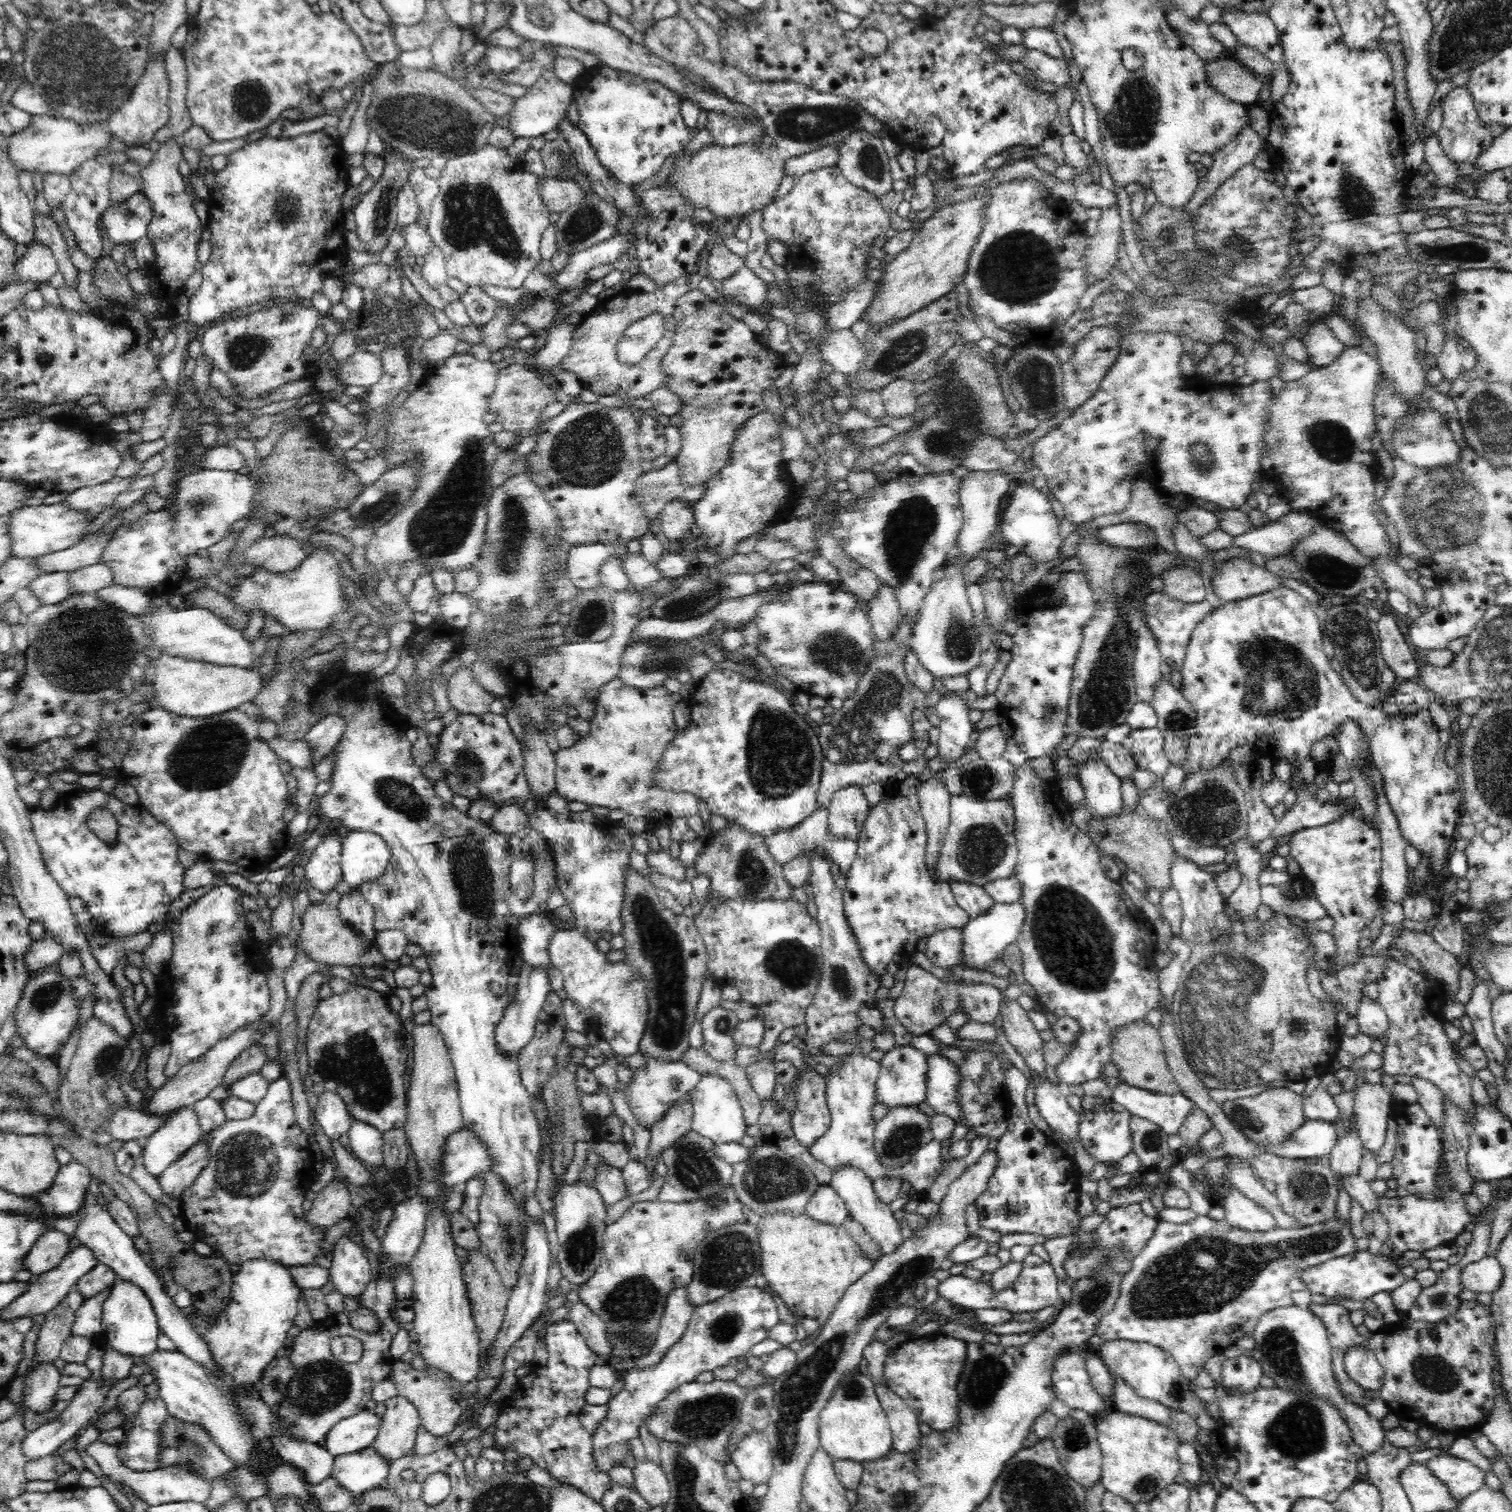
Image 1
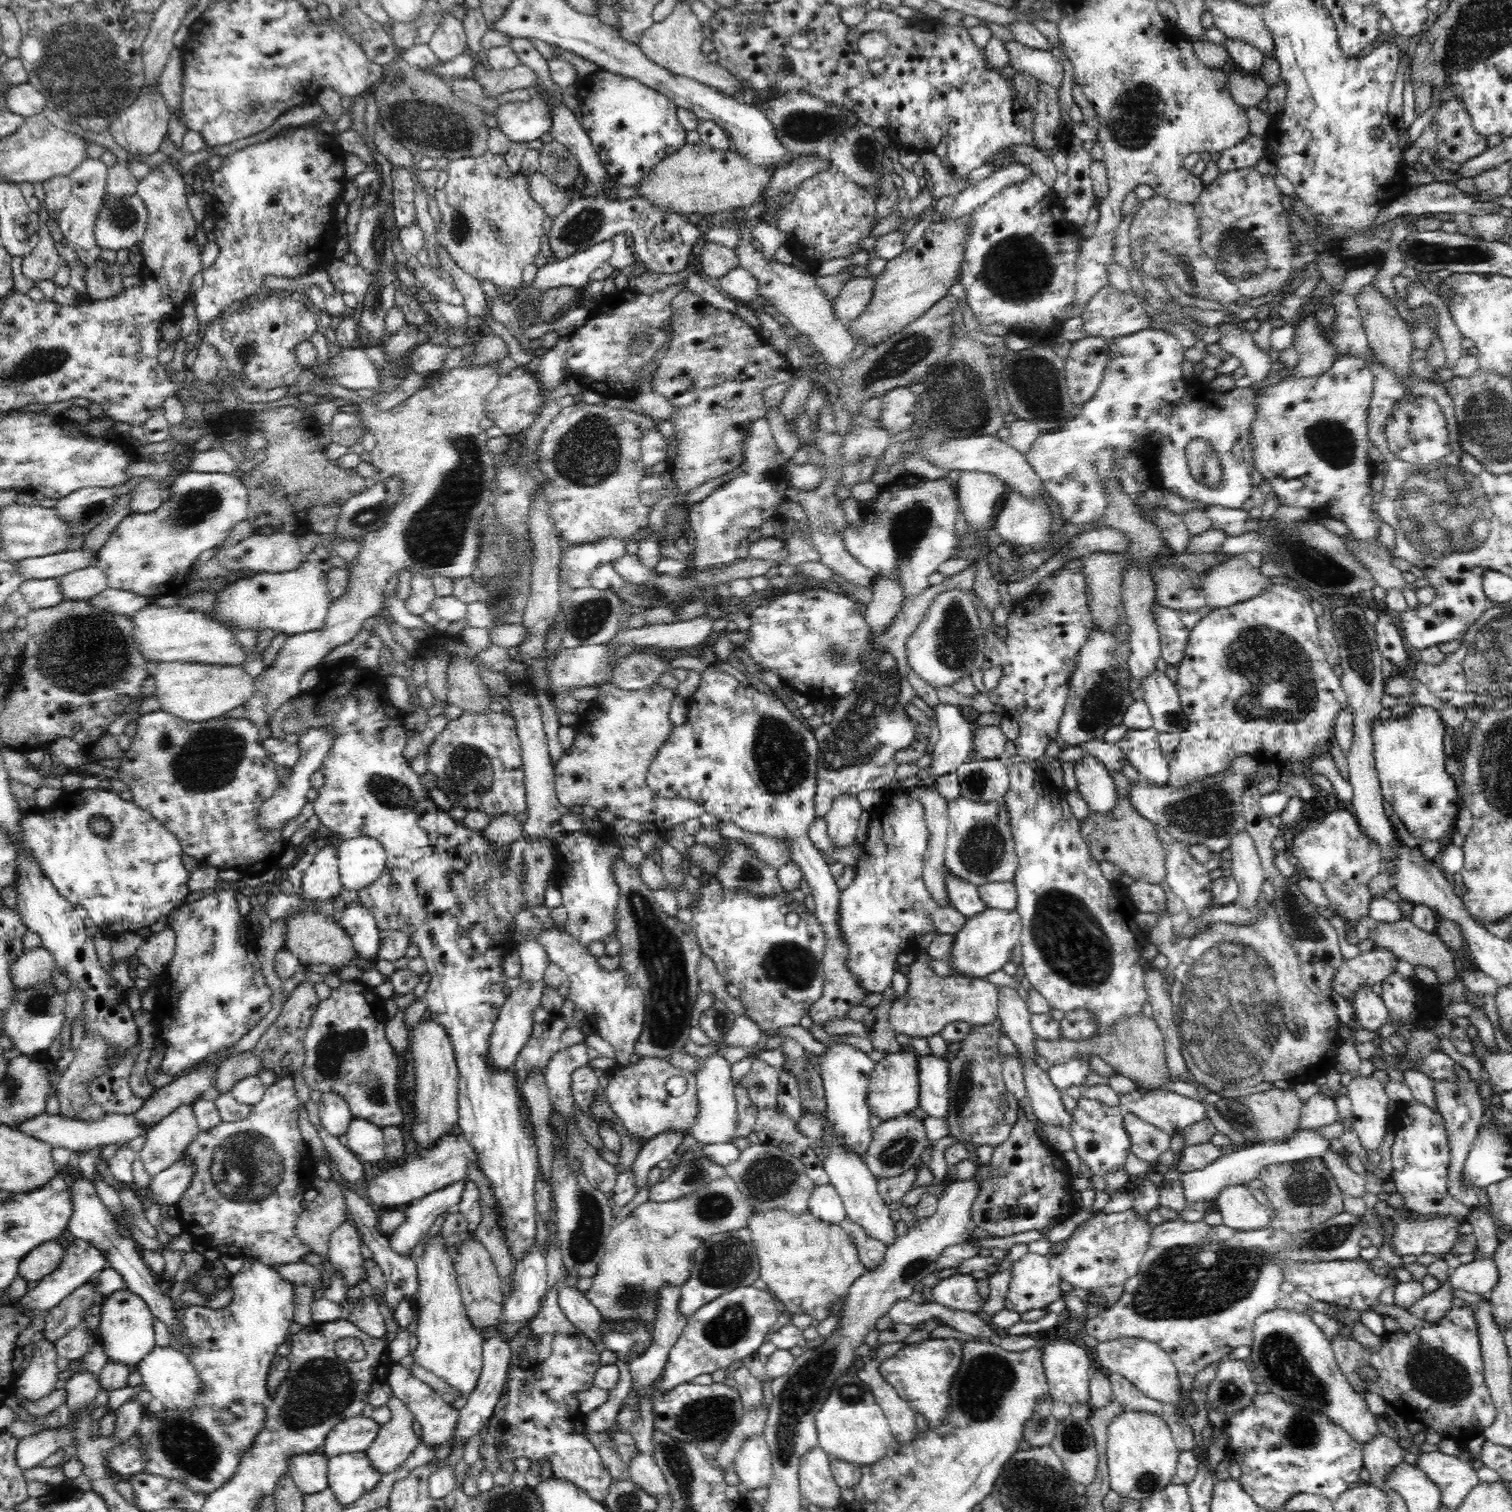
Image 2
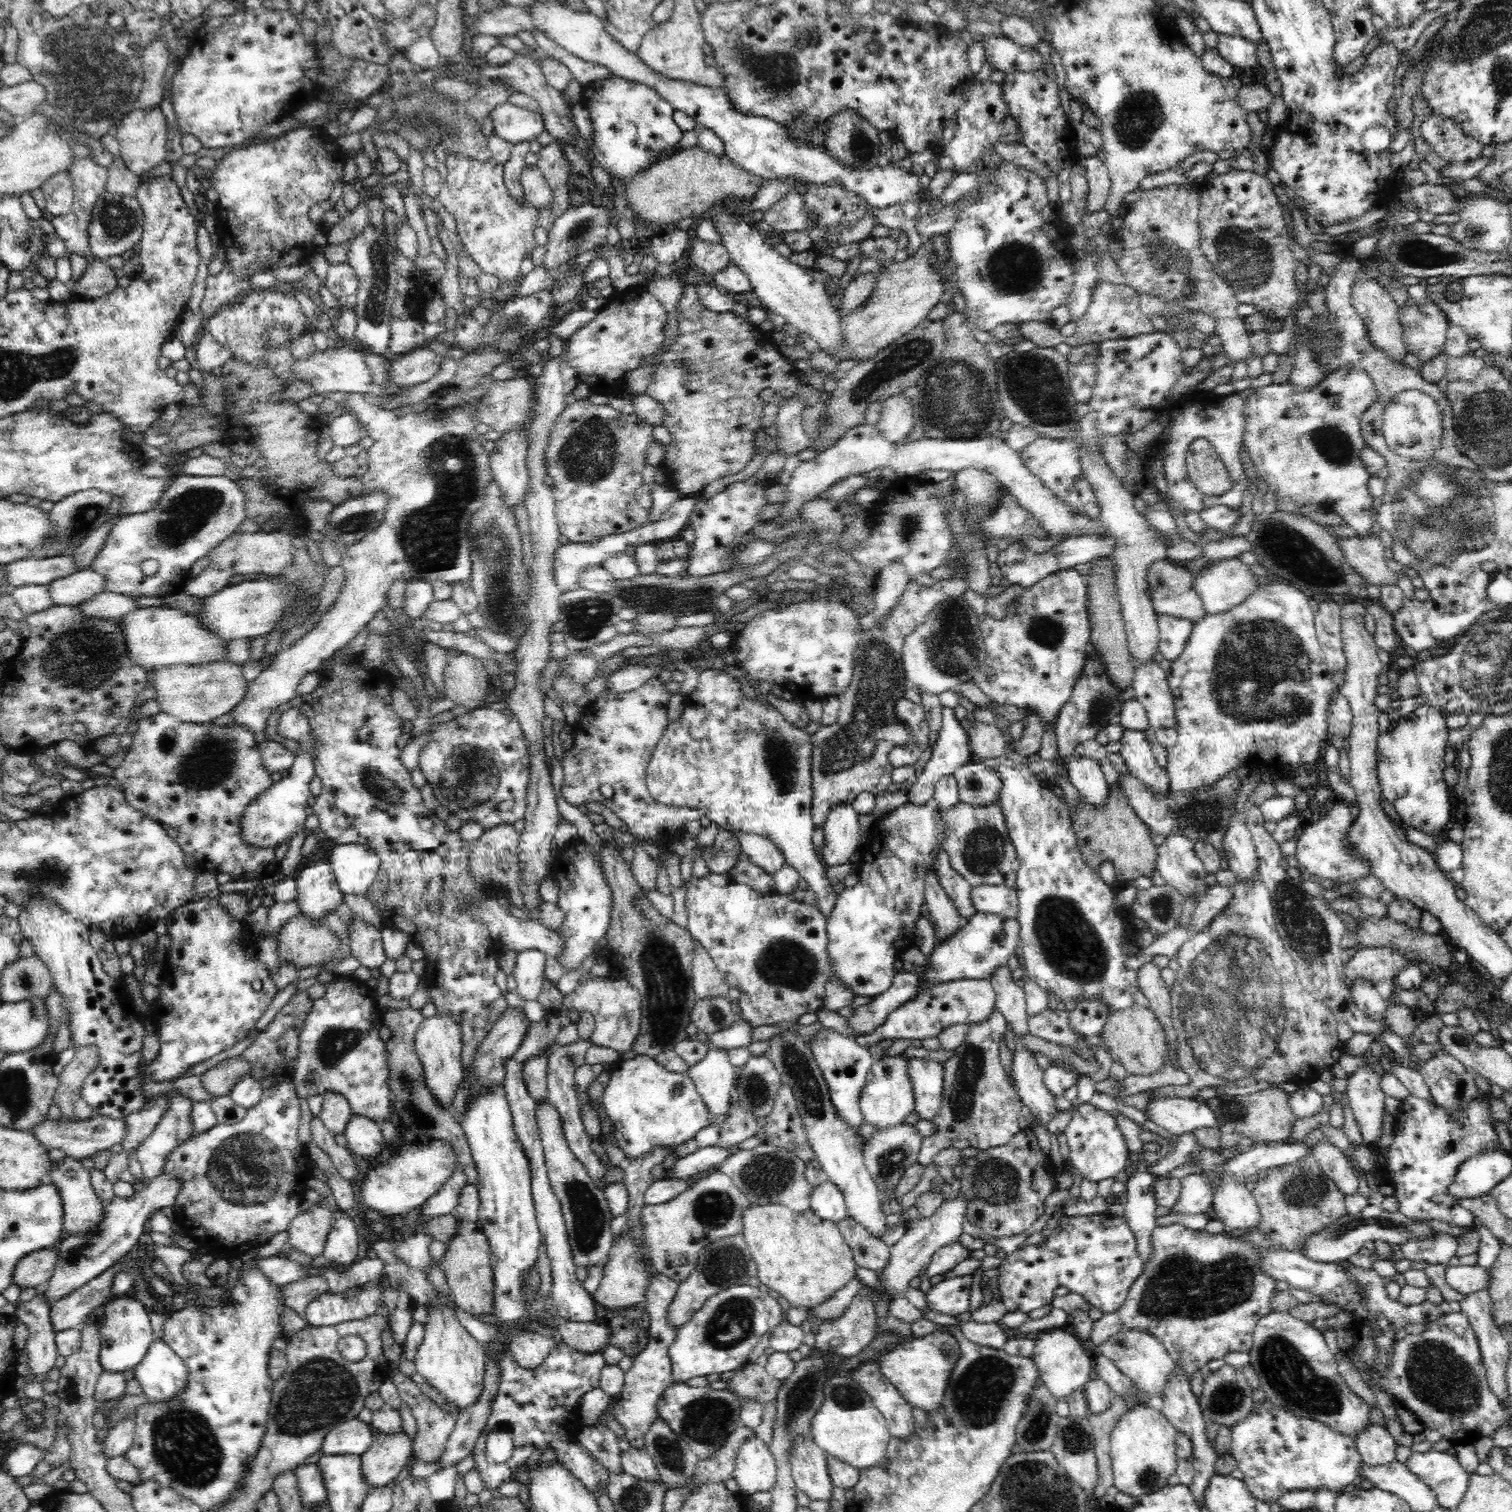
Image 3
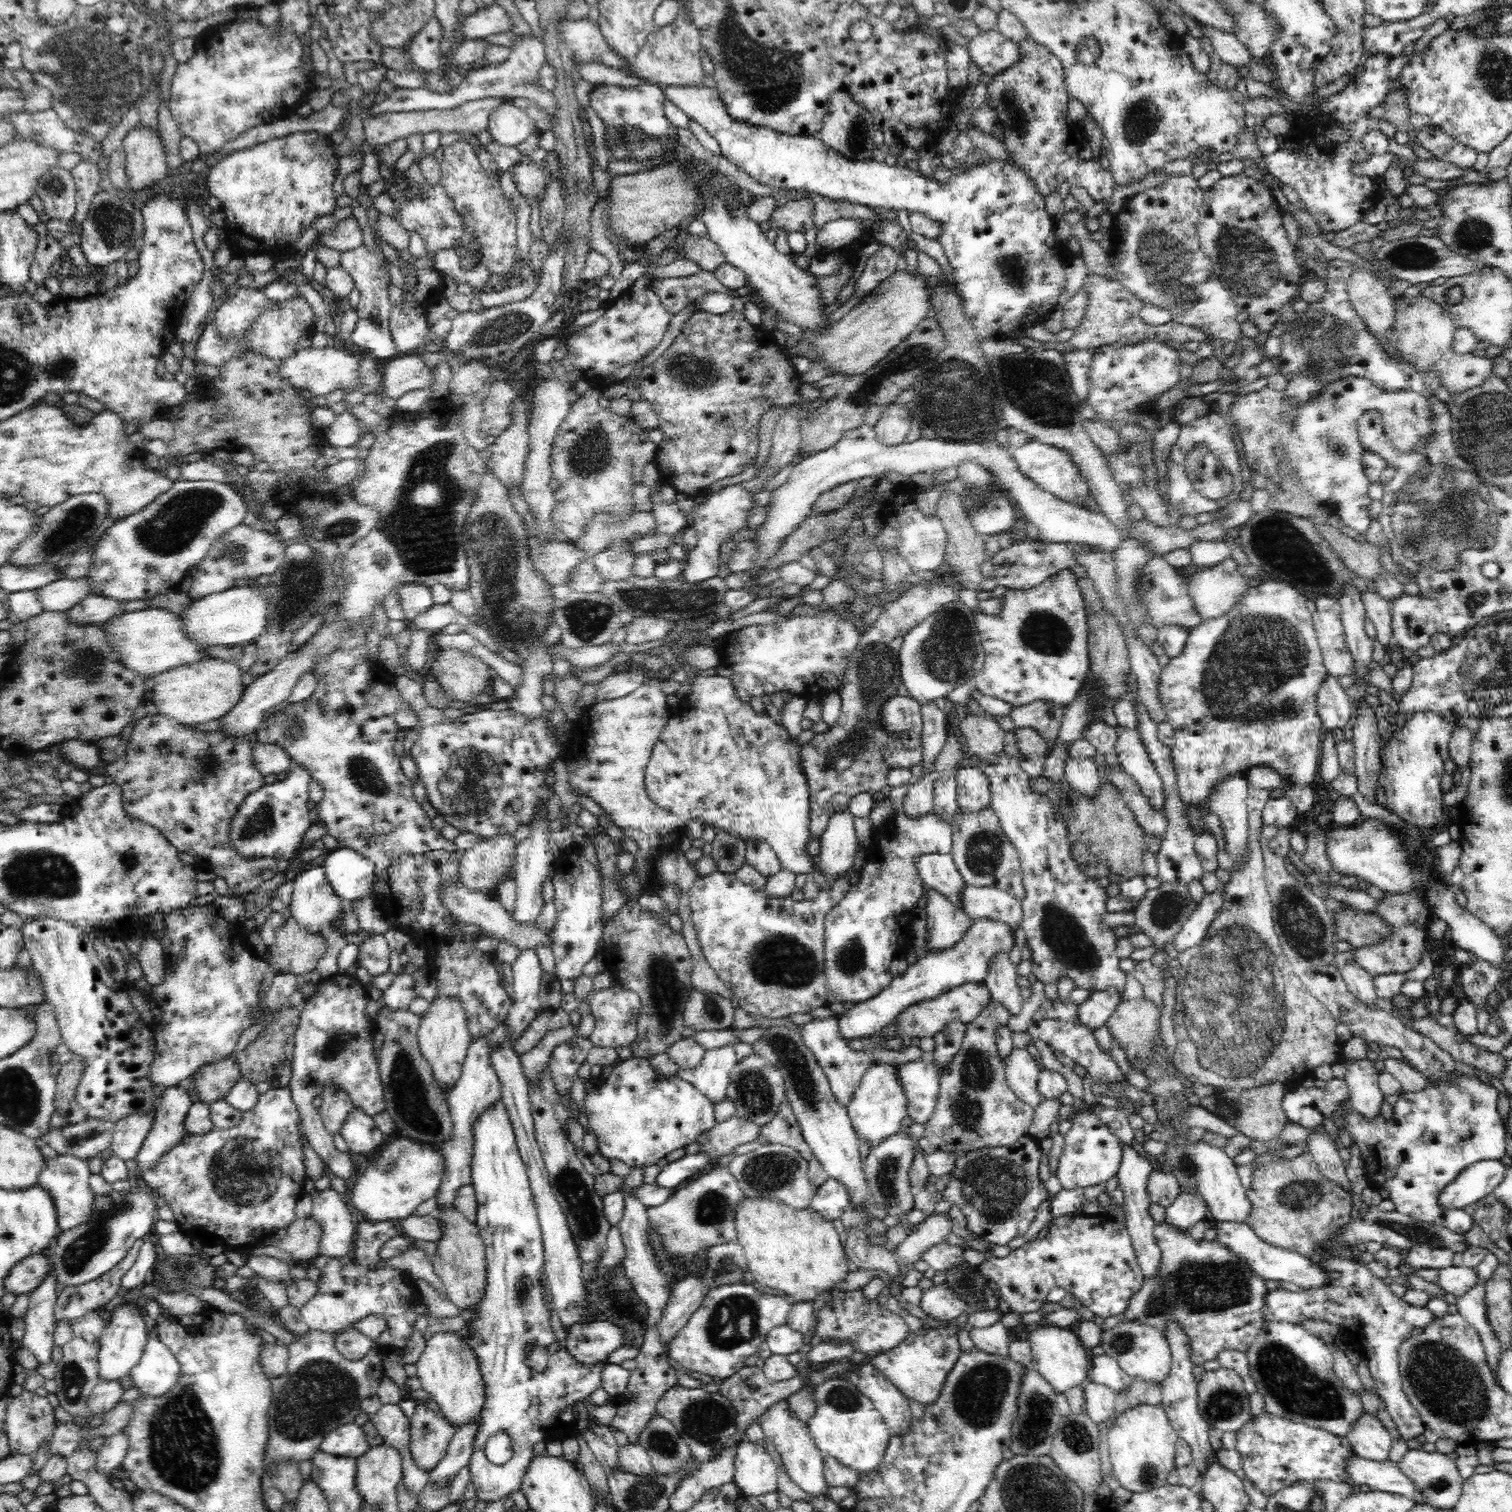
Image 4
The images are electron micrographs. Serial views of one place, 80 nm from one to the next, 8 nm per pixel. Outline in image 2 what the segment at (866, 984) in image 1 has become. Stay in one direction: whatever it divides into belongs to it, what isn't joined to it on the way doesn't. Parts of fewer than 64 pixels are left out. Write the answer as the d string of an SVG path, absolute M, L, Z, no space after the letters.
M708 666L701 674L699 687L686 700L688 715L685 723L674 726L669 740L658 748L656 758L647 772L648 786L654 793L666 798L682 798L696 801L704 811L720 821L730 821L746 832L786 839L790 843L791 861L796 863L809 884L809 892L815 900L815 915L824 930L824 987L822 996L812 1004L808 1015L814 1024L826 1026L836 1018L848 1018L852 1008L859 1006L869 993L849 970L847 955L849 948L843 940L838 918L840 918L840 894L836 879L830 871L830 861L809 839L807 830L816 818L816 768L818 768L818 742L814 732L792 715L786 704L775 694L766 695L754 688L743 686L740 680L723 672L717 666Z

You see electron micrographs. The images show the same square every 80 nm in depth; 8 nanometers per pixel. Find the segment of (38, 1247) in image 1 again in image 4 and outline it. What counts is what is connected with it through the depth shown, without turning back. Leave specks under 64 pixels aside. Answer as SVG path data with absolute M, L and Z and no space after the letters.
M49 1251L24 1258L11 1268L4 1278L4 1292L31 1293L48 1276L51 1257Z

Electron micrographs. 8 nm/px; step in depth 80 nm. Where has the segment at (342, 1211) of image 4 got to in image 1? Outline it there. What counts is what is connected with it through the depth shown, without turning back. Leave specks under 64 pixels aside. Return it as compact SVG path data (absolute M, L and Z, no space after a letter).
M342 1236L338 1243L332 1246L329 1254L331 1259L330 1278L332 1286L342 1296L358 1298L372 1280L372 1270L364 1250L349 1239Z

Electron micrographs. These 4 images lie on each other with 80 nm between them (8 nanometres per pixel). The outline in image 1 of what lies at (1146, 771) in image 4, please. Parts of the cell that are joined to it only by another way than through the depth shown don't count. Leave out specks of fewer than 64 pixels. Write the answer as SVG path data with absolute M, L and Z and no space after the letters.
M1158 727L1132 730L1122 742L1130 750L1138 768L1151 770L1162 778L1171 762L1164 750L1165 734Z

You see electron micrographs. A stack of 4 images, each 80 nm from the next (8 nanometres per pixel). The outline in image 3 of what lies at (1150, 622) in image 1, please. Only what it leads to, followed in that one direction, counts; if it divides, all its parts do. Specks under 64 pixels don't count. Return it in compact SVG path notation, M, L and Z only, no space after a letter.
M1157 614L1157 617L1160 637L1157 650L1166 660L1176 660L1182 654L1195 624L1192 620L1170 615Z

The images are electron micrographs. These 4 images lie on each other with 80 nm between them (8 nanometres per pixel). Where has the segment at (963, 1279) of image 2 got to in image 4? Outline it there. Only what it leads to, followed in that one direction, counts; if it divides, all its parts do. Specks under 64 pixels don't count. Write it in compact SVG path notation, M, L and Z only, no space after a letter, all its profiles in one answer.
M948 1283L932 1285L923 1291L920 1307L936 1320L952 1320L967 1308L964 1297L950 1289Z

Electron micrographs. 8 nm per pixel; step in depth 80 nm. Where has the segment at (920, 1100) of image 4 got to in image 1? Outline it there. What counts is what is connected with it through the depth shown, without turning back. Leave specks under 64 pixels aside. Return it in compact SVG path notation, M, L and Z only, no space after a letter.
M938 1052L928 1057L928 1090L924 1102L938 1114L944 1114L954 1120L962 1118L962 1107L958 1103L958 1088L962 1079L959 1067Z

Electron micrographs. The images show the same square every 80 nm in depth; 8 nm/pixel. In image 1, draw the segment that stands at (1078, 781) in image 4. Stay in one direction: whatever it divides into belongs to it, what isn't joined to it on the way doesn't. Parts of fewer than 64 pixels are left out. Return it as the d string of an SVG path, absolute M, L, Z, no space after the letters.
M1090 758L1079 765L1079 782L1084 791L1085 807L1088 812L1095 817L1118 816L1122 812L1125 804L1122 801L1122 781L1116 776L1102 759Z

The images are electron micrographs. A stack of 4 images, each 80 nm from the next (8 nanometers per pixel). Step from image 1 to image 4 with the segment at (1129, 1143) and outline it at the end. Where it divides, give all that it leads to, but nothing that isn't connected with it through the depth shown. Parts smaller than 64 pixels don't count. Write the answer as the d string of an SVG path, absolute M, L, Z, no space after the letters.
M1092 1107L1080 1113L1071 1129L1064 1135L1063 1153L1059 1157L1057 1176L1063 1189L1086 1188L1106 1182L1116 1176L1122 1162L1122 1142L1110 1127L1092 1111Z

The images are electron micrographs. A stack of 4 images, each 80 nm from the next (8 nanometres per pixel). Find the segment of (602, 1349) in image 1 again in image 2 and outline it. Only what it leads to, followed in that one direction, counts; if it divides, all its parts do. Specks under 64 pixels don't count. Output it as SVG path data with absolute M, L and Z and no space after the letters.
M558 1281L558 1304L566 1318L594 1344L602 1341L600 1332L603 1316L600 1311L585 1297L585 1293L576 1287L564 1285Z

